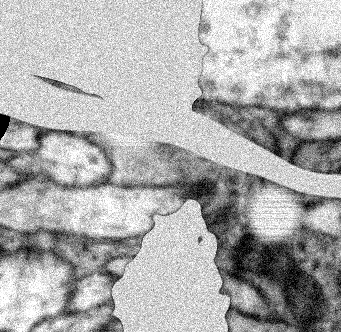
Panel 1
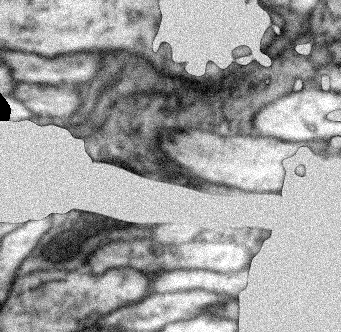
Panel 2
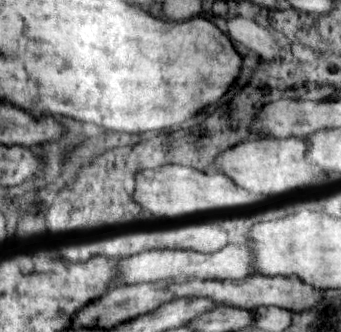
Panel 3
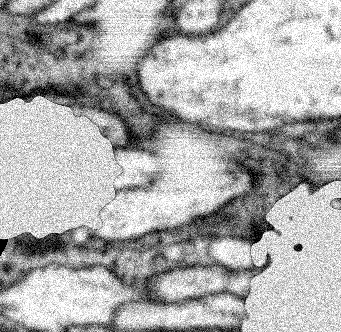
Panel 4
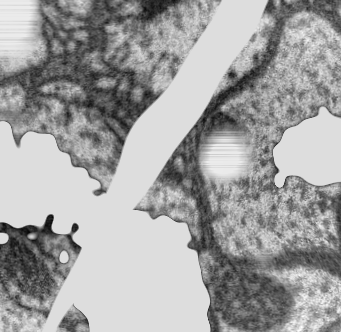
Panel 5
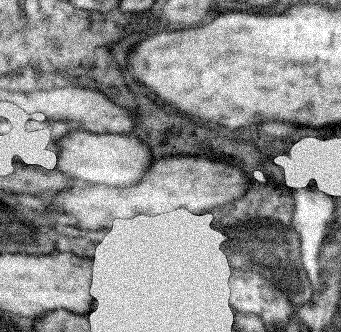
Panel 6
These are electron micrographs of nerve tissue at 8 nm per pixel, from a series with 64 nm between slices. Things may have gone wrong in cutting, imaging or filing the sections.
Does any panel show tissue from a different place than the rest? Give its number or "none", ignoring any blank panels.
5

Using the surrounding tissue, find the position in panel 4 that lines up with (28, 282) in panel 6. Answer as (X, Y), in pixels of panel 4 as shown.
(69, 299)

